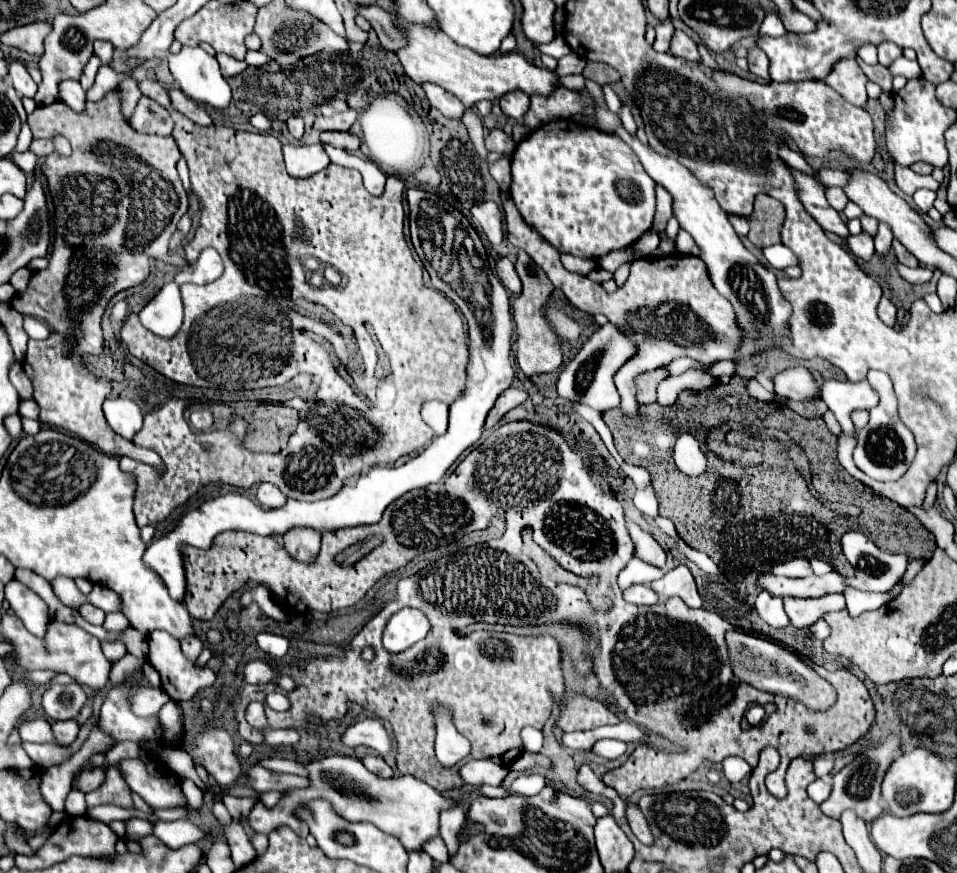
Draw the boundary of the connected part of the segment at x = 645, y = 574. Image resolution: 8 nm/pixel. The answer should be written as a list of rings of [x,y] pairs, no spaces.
[[[632,558],[628,562],[628,566],[620,572],[618,586],[620,586],[620,590],[626,590],[626,588],[630,588],[634,584],[650,584],[652,580],[660,578],[660,574],[664,574],[664,570],[658,570],[658,568],[646,564],[646,562],[638,560],[638,558]]]

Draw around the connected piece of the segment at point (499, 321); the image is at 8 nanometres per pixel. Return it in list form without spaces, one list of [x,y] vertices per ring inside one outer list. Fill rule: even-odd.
[[[426,260],[426,268],[432,276],[432,284],[460,306],[468,324],[470,342],[469,361],[466,367],[466,392],[450,404],[448,432],[444,436],[434,438],[432,444],[424,452],[420,452],[418,456],[414,456],[402,466],[370,468],[370,472],[362,474],[356,482],[344,484],[342,490],[336,492],[332,498],[324,498],[318,502],[300,502],[300,500],[292,502],[290,500],[282,508],[276,508],[276,510],[264,510],[242,494],[226,494],[226,496],[204,502],[200,508],[188,512],[178,522],[174,532],[152,542],[144,554],[144,566],[154,570],[164,580],[172,600],[184,602],[184,596],[186,596],[186,572],[182,560],[182,546],[190,545],[208,550],[212,546],[212,540],[224,530],[243,530],[260,536],[276,536],[276,534],[286,534],[292,528],[312,528],[312,530],[318,530],[320,534],[326,534],[326,532],[336,532],[342,528],[376,524],[380,522],[388,504],[392,504],[394,500],[398,500],[410,490],[426,488],[438,482],[446,474],[446,470],[456,462],[456,458],[466,448],[470,448],[472,444],[480,440],[490,408],[494,406],[496,398],[512,384],[512,378],[514,378],[514,370],[510,364],[512,318],[508,312],[508,292],[504,284],[492,276],[492,296],[486,294],[486,302],[476,302],[478,306],[484,304],[482,312],[486,314],[476,314],[478,310],[470,302],[472,298],[460,296],[448,282],[444,282],[438,276],[438,272],[430,266],[428,260]]]

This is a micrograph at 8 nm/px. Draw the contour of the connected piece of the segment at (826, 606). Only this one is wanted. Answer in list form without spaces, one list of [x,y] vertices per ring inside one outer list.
[[[828,594],[820,598],[784,598],[784,610],[790,618],[790,624],[796,628],[808,628],[812,626],[822,614],[842,610],[844,596],[842,594]]]

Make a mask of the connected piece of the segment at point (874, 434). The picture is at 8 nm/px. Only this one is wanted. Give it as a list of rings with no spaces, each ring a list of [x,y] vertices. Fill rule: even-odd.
[[[870,370],[867,380],[878,390],[880,404],[870,410],[868,426],[858,430],[854,462],[862,472],[866,472],[874,480],[896,480],[896,478],[902,478],[902,474],[912,464],[912,458],[916,456],[916,440],[912,438],[912,432],[902,424],[902,420],[898,416],[898,402],[896,402],[896,394],[892,390],[892,382],[890,382],[888,374]]]

